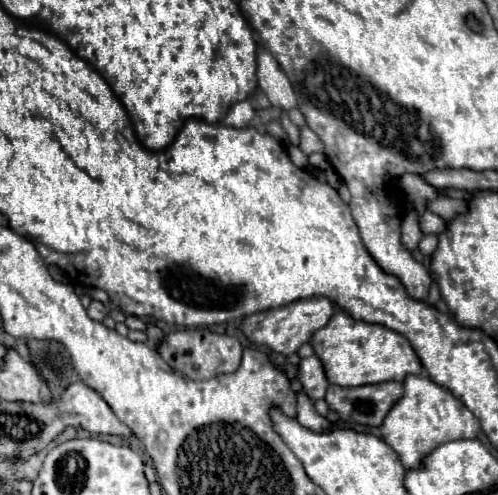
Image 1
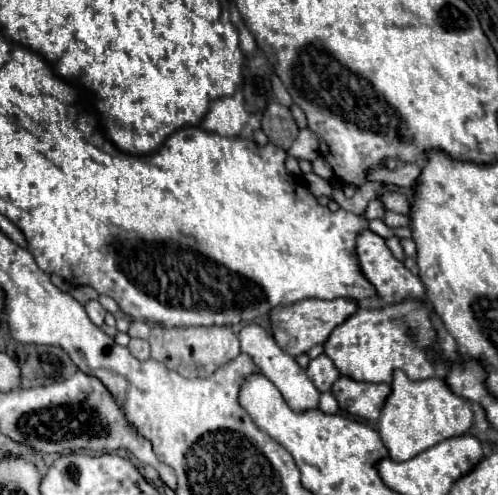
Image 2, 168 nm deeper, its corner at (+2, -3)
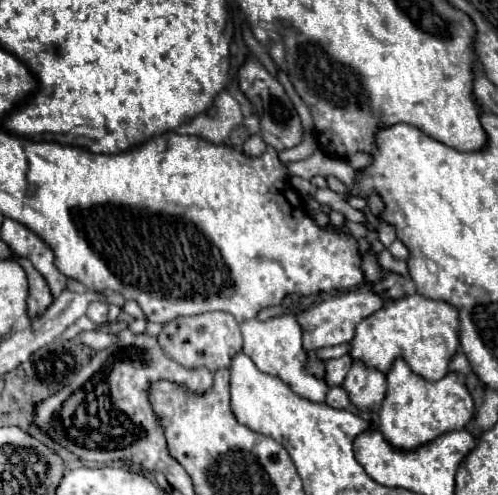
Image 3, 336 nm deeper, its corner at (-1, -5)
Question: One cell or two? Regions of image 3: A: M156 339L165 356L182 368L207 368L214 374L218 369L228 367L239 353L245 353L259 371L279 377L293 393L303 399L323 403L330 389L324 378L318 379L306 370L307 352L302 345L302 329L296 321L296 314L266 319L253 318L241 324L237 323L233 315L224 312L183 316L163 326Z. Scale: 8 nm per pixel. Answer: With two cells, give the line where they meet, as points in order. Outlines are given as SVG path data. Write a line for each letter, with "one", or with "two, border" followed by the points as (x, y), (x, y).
A: two, border (240, 324), (239, 330), (243, 342), (242, 352)

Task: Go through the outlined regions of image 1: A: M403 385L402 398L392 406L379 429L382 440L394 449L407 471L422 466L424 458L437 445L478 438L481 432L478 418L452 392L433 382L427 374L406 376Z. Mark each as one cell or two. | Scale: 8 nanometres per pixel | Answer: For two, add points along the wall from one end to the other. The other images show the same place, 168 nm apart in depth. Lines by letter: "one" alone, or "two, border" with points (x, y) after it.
A: one

